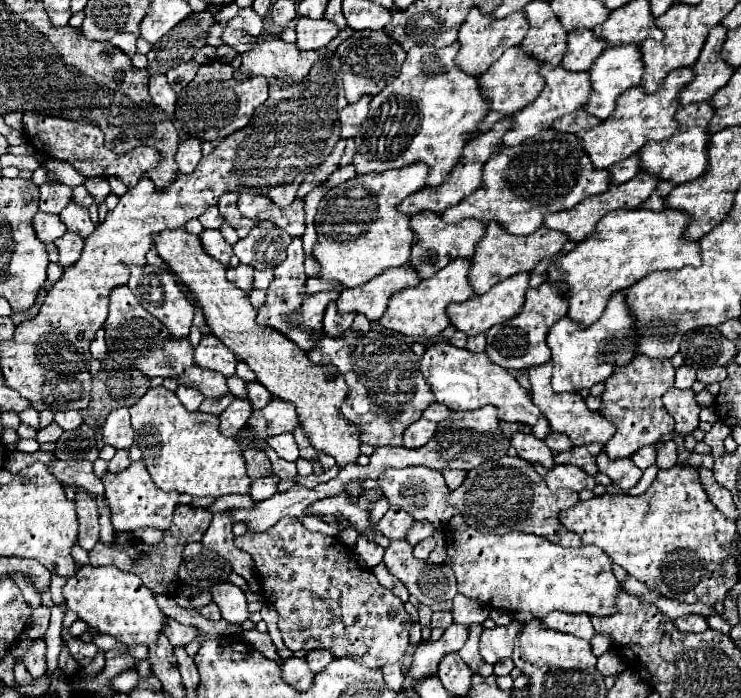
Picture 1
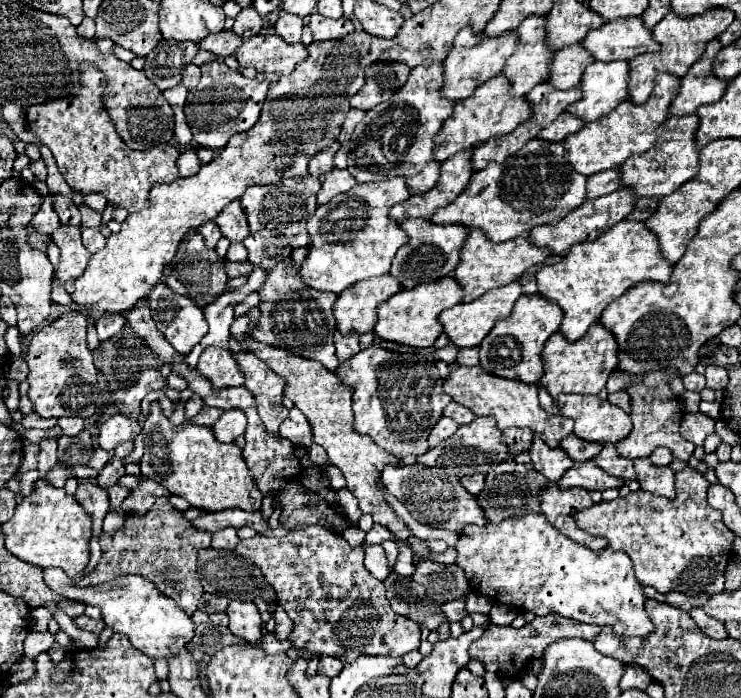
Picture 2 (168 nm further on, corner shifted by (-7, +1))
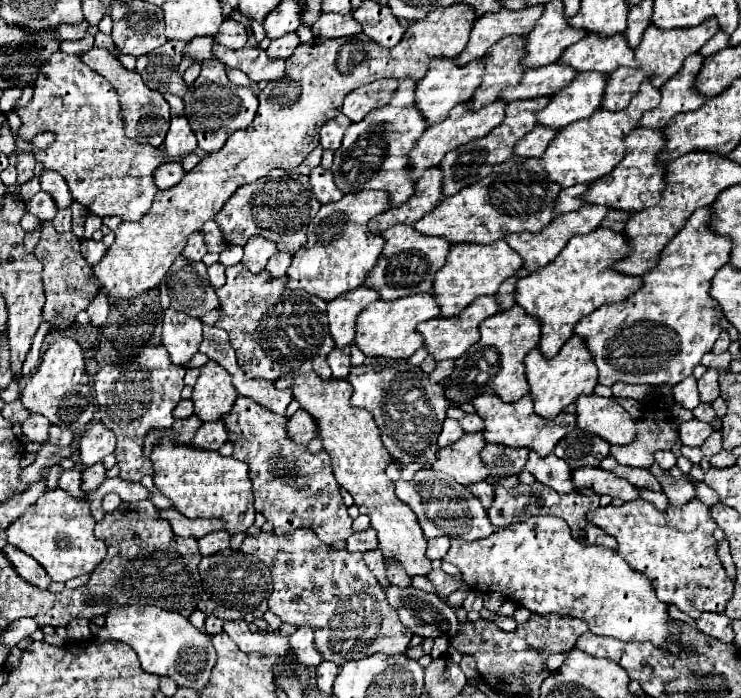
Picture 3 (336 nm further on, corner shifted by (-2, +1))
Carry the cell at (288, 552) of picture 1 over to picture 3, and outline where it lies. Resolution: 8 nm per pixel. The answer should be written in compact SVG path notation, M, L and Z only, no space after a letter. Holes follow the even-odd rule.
M299 528L293 534L277 536L277 534L257 534L247 536L239 548L243 554L253 554L261 562L265 562L271 570L273 592L269 596L269 610L277 614L285 624L293 626L311 626L315 630L315 646L325 660L335 664L345 664L347 660L359 660L359 656L371 656L377 652L385 654L403 654L411 642L411 632L401 624L395 608L391 608L385 600L383 588L379 588L375 576L367 570L361 552L333 550L323 544L317 534L309 528Z

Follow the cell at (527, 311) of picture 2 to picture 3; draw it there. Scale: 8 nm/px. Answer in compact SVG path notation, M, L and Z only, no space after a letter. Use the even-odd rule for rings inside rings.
M513 306L483 320L479 330L481 340L455 362L455 372L449 376L451 384L449 390L445 390L445 398L451 402L451 406L455 406L459 402L469 402L479 392L495 392L505 402L517 402L529 392L523 360L529 350L539 346L539 320L535 320L535 316L529 316L521 306ZM489 356L493 356L493 360Z

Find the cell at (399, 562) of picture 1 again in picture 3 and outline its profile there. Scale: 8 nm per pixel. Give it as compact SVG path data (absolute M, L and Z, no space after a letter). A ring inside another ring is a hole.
M431 570L431 572L427 574L427 578L429 578L429 582L435 586L435 592L437 592L439 596L443 596L443 598L461 586L457 578L445 574L443 570Z

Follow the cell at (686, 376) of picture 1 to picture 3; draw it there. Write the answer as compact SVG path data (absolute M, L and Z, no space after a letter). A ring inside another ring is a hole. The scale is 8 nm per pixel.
M693 376L681 380L679 384L673 386L673 398L683 406L693 410L701 400L699 400L699 392L697 392L697 380Z

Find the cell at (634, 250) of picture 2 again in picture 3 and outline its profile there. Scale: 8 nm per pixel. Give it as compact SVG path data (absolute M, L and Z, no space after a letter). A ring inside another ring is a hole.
M597 228L589 234L573 236L549 266L539 268L517 282L517 304L541 320L539 350L543 356L553 358L583 316L591 314L603 304L621 302L643 286L643 276L629 276L615 270L615 264L627 258L629 252L631 244L623 232Z

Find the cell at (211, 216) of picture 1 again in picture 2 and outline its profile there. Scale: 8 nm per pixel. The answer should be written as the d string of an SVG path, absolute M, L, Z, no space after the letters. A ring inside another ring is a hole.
M212 220L206 222L206 224L202 224L202 226L198 228L198 232L202 234L202 238L204 238L204 242L208 244L208 248L214 248L216 242L220 240L220 230L216 228L216 224L214 224Z

